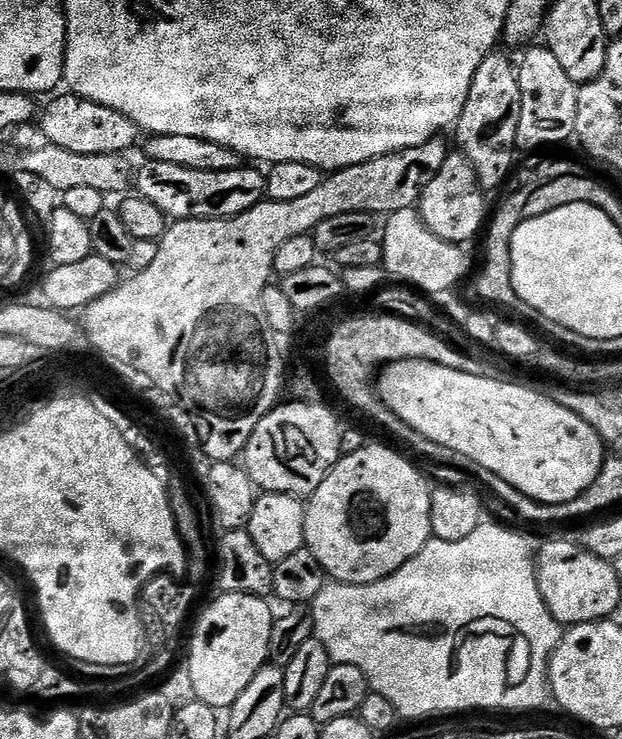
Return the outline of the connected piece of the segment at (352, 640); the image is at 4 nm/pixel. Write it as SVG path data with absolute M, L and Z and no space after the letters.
M481 522L478 530L470 534L470 538L462 538L458 542L431 539L426 547L410 562L406 562L394 574L382 578L373 584L325 583L323 590L312 599L310 619L315 639L322 642L328 651L328 658L333 664L349 664L358 666L362 674L366 674L371 691L382 694L382 698L390 698L394 702L397 713L408 720L420 720L423 716L440 716L443 712L468 712L471 708L501 708L504 712L528 712L536 708L544 700L544 692L549 691L548 665L552 652L560 642L561 624L552 617L546 602L540 593L536 581L536 561L534 548L531 548L522 537L500 524Z

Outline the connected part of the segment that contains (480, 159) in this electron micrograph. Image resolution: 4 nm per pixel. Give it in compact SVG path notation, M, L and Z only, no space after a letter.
M500 50L492 51L482 62L482 66L478 66L478 74L474 74L474 82L470 86L466 106L454 125L456 140L461 144L457 145L474 166L480 185L486 190L496 188L500 183L501 187L513 167L513 149L510 147L509 133L508 136L504 133L504 123L508 119L508 123L513 119L519 102L520 74L517 65L513 61L511 64Z

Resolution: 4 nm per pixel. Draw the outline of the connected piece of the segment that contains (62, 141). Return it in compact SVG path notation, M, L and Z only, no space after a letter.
M63 94L48 105L43 105L38 116L40 132L47 143L58 146L62 150L70 150L70 154L128 154L142 136L142 129L126 114L114 110L110 106L102 106L98 102L90 102L81 96Z

